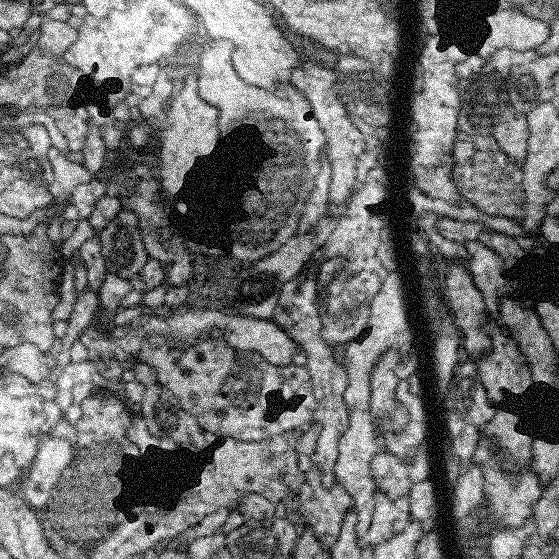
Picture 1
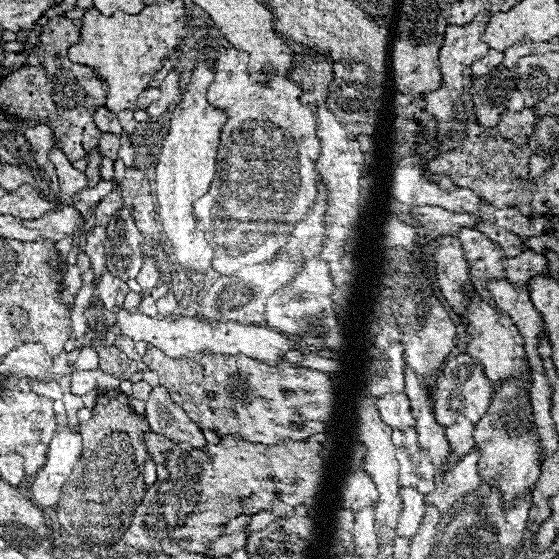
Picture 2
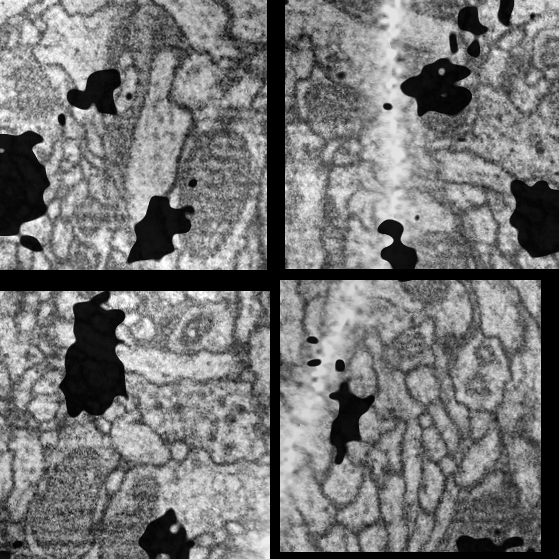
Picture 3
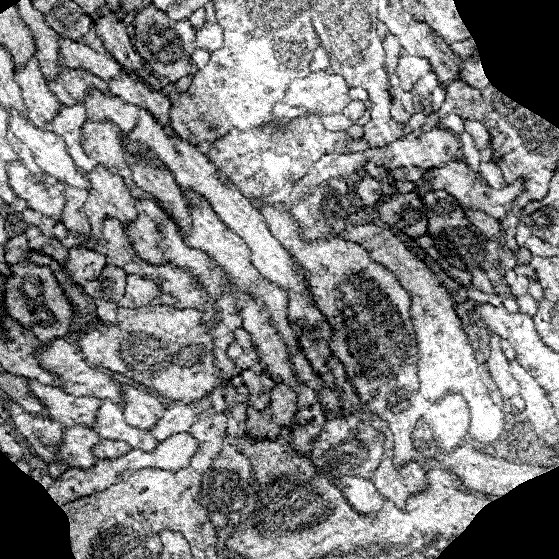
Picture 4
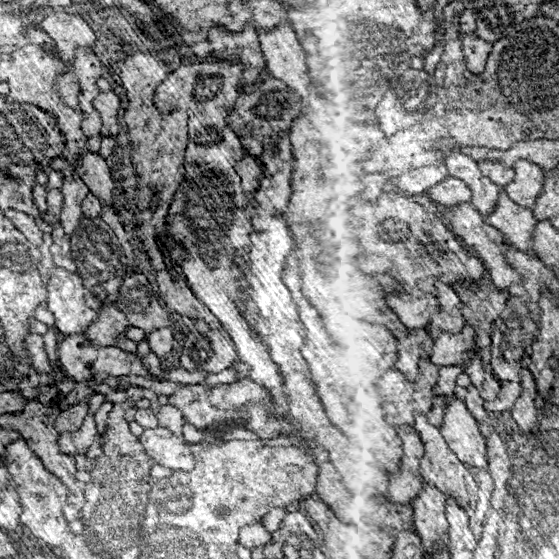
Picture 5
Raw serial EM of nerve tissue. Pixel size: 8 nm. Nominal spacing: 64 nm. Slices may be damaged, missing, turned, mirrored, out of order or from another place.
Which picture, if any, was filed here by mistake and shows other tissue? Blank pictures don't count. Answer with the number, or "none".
none

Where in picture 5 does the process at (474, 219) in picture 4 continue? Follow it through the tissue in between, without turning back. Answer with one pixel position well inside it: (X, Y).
(61, 249)

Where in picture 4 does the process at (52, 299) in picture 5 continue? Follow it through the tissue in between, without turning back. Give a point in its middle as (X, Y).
(453, 177)

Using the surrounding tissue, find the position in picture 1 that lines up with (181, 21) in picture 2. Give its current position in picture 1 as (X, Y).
(167, 17)

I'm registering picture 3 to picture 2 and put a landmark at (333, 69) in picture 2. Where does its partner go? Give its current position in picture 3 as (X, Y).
(313, 70)

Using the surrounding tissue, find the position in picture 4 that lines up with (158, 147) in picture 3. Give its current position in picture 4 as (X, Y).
(442, 339)

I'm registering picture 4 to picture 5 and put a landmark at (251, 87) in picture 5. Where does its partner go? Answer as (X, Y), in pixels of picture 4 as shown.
(383, 457)

